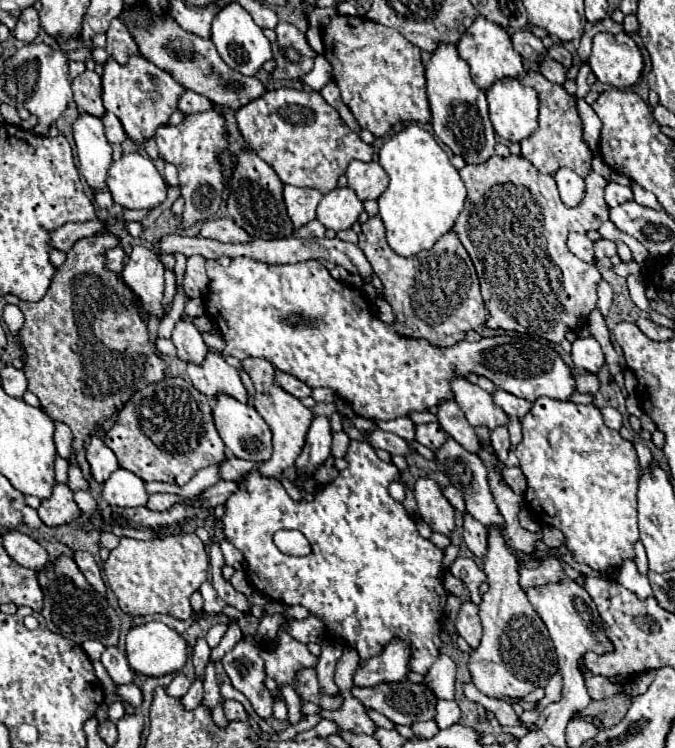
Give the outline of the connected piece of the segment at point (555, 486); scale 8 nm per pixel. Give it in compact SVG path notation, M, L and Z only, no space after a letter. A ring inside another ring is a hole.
M538 398L522 418L522 442L514 454L526 476L526 506L544 526L562 530L572 560L606 572L634 556L638 536L636 490L640 466L634 444L602 422L596 406Z

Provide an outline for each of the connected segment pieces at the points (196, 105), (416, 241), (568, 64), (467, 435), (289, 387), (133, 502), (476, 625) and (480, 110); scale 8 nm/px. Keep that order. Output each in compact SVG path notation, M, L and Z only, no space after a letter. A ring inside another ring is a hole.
M186 90L182 94L182 98L178 100L178 110L188 116L188 114L196 114L196 112L206 112L212 108L212 102L200 94L194 94L192 90Z
M410 124L402 132L394 134L380 148L378 156L380 166L390 178L386 192L378 198L388 246L404 258L430 250L440 236L452 230L464 206L466 188L458 170L450 164L448 154L440 148L434 136L416 124Z
M562 44L552 46L552 48L548 50L548 56L550 56L550 58L554 58L556 62L560 62L566 70L568 70L568 68L572 68L572 54L570 54Z
M454 400L452 402L442 402L438 406L438 422L450 438L454 438L468 452L478 454L480 440L478 440L474 428L466 422L466 416L462 414L462 410L458 408L458 404Z
M280 370L274 372L274 384L280 386L282 390L286 390L288 394L296 396L296 398L302 398L302 396L310 396L312 394L312 390L304 382L300 382L298 378L294 378L294 376L286 374L286 372L280 372Z
M118 468L106 480L102 498L106 498L106 502L112 506L146 506L148 502L146 482L138 478L134 472Z
M462 602L462 608L456 618L456 632L472 646L476 648L482 638L482 626L478 618L478 606L474 602Z
M440 44L426 66L428 100L432 110L434 134L456 154L466 160L466 164L482 164L494 156L496 132L488 118L486 94L480 90L472 78L468 64L458 56L456 46Z

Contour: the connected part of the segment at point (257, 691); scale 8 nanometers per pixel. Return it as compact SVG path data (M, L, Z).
M244 638L222 658L222 664L232 686L250 700L254 712L264 720L270 718L274 696L264 688L266 674L260 658L260 646L252 638Z

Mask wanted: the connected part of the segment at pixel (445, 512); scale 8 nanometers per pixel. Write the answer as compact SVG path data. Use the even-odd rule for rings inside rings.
M420 478L414 486L414 496L418 502L418 512L422 520L430 526L432 532L452 536L454 526L454 508L442 496L440 486L430 478Z

